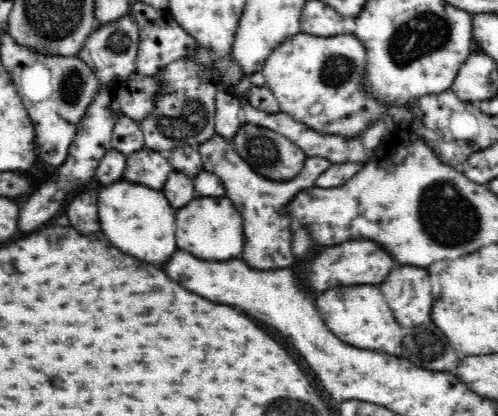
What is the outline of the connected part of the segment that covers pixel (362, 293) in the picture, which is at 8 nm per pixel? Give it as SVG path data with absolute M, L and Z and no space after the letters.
M352 285L326 289L315 294L315 307L324 318L328 329L344 343L358 349L370 349L402 357L402 326L396 321L381 289L376 285Z

